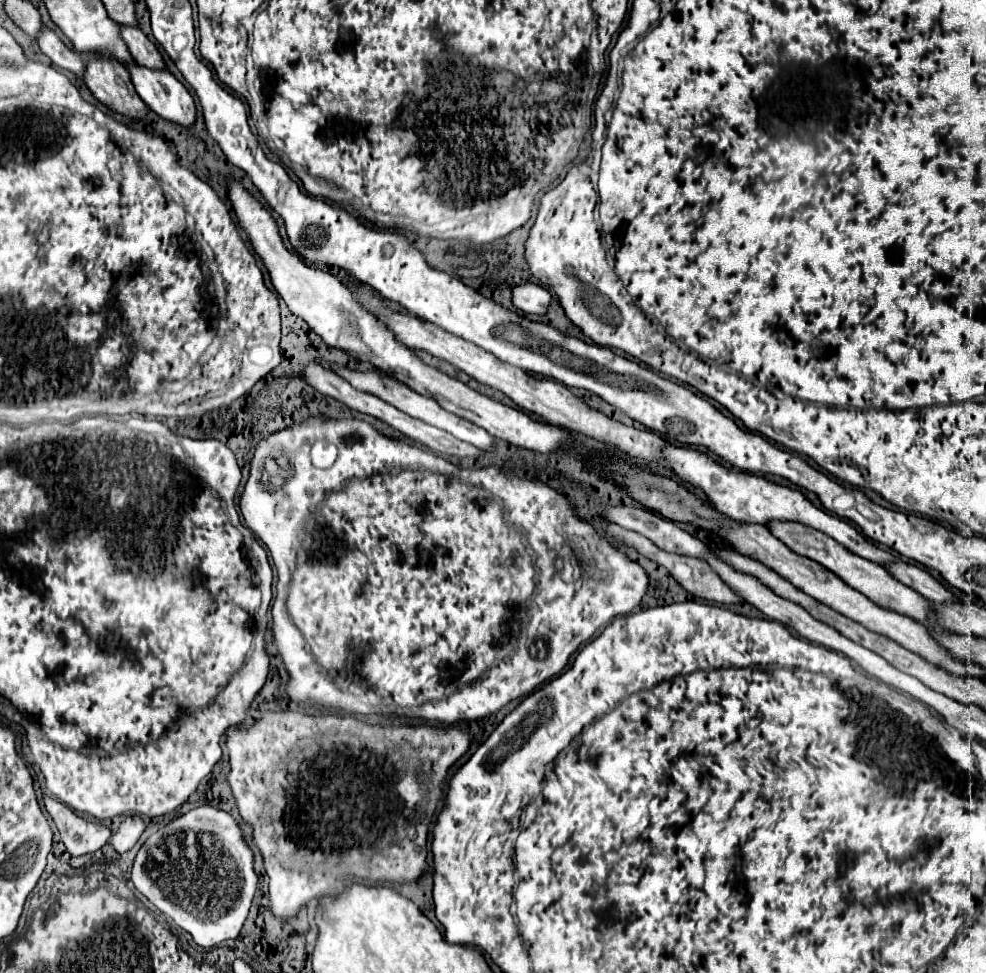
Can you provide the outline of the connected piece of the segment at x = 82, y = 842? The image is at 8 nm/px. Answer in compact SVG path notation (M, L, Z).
M45 797L45 809L53 817L61 841L71 855L87 855L95 853L107 845L111 837L111 829L101 823L87 821L81 815L75 815L65 803Z

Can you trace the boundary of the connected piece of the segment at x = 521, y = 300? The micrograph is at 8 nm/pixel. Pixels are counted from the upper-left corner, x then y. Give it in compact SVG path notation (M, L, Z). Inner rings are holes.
M523 283L523 285L513 285L511 289L513 295L513 305L523 311L523 313L535 313L543 315L551 303L551 295L547 289L535 285L535 283Z

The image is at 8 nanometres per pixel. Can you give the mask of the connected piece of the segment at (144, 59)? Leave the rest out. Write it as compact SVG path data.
M121 27L121 35L123 35L133 59L139 65L151 67L151 69L165 69L165 63L163 63L163 57L159 53L159 49L147 39L147 35L141 29Z

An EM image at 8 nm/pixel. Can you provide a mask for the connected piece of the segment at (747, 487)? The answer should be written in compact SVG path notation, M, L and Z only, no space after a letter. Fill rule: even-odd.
M665 441L663 447L663 455L665 455L665 463L669 465L669 469L675 471L675 475L683 481L689 483L697 489L701 489L707 499L717 507L717 511L723 511L725 515L729 515L731 519L737 521L747 521L747 523L761 523L765 525L771 519L777 521L797 521L797 523L805 523L817 531L823 531L825 535L833 537L837 543L841 543L843 547L847 547L849 551L853 551L855 555L861 555L873 563L887 563L893 561L895 557L889 551L883 551L881 547L877 547L873 541L865 539L853 525L833 517L831 513L817 509L801 491L785 487L785 485L777 485L761 475L755 473L745 473L745 471L737 471L737 469L727 469L723 465L719 465L717 461L713 461L707 453L689 449L689 447L677 447L669 441Z

